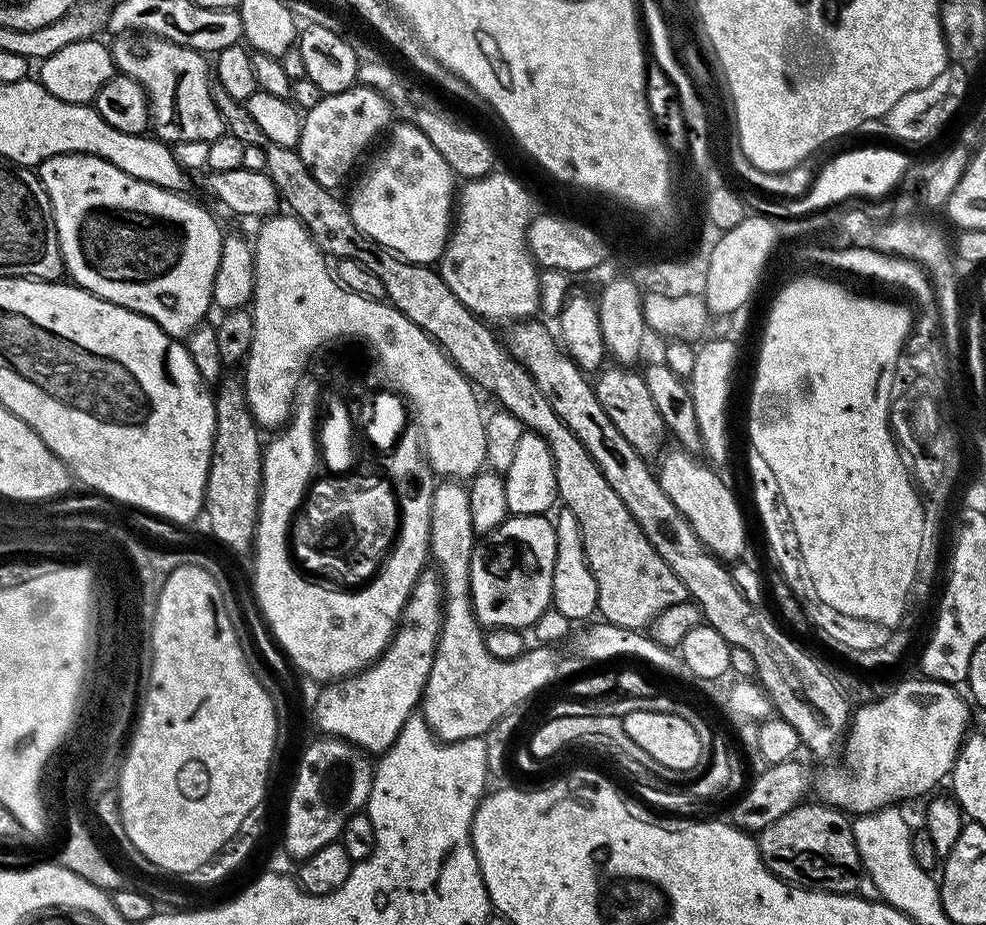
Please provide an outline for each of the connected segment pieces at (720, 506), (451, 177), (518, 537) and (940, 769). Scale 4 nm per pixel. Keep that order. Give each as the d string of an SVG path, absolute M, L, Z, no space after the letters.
M684 450L677 451L669 451L659 461L661 464L660 472L658 468L658 479L662 490L666 490L670 502L674 502L678 510L682 510L690 526L694 526L694 534L698 534L708 551L724 562L739 561L743 557L740 555L743 554L744 547L748 544L748 528L744 525L744 516L740 513L740 504L736 501L735 494L724 485L724 480L718 473L711 472L716 470L707 463L699 464L695 455Z
M397 123L387 135L386 146L371 162L370 168L363 174L352 198L348 200L351 220L358 230L374 238L381 247L402 257L410 264L433 265L440 259L451 235L452 213L456 194L456 175L430 140L422 134L415 123Z
M509 515L473 550L469 594L477 622L488 630L528 630L536 626L552 603L555 557L556 529L547 515Z
M927 678L919 679L908 680L884 697L881 695L872 703L859 705L851 713L846 739L842 744L844 765L837 772L830 773L820 784L824 791L823 799L827 803L852 814L874 812L878 808L889 807L895 801L892 800L895 796L900 800L908 800L911 796L930 791L943 776L945 779L951 773L960 745L969 731L969 701L964 701L953 685Z

